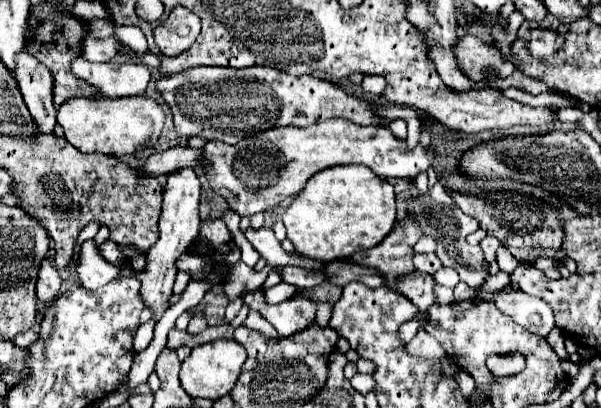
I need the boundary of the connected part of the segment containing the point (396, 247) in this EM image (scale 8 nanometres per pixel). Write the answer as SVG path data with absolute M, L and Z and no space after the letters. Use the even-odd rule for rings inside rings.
M406 218L404 224L396 224L396 228L378 246L362 250L352 258L362 266L380 270L388 286L394 288L398 282L396 276L414 272L412 244L416 244L420 236L422 236L420 226L416 226L410 218Z

